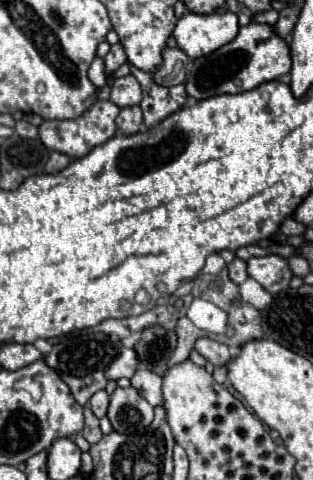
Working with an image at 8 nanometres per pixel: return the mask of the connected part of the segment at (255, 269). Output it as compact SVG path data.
M281 256L249 258L247 260L247 272L253 280L257 280L271 294L287 290L289 280L293 276L289 266L287 266L287 260Z

